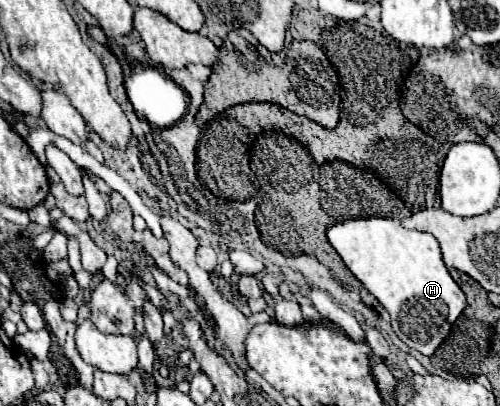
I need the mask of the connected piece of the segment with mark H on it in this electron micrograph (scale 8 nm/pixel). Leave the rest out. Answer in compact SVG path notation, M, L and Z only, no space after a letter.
M369 217L369 219L351 219L339 225L329 227L327 231L329 243L339 253L343 263L349 271L365 285L365 289L377 297L377 301L391 313L391 325L395 335L409 347L417 349L423 355L433 355L439 343L447 337L451 325L465 309L465 293L449 275L443 259L439 241L431 233L409 231L401 225L399 219L383 219L383 217Z

